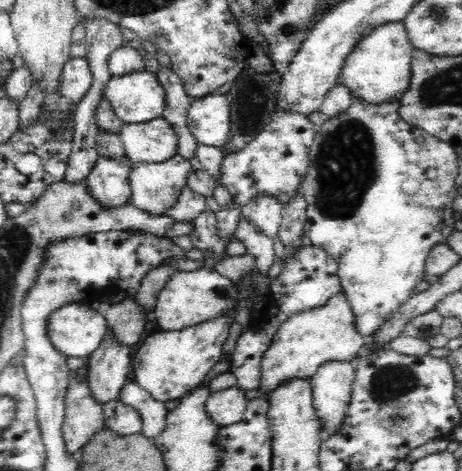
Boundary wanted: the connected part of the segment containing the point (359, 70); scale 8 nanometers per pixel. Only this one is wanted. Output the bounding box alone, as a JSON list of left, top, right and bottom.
[338,22,415,103]

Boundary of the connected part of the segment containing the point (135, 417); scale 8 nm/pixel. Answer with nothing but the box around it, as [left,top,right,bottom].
[103,399,141,435]

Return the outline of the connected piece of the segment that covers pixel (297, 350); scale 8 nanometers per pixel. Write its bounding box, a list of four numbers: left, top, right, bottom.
[258,292,370,394]

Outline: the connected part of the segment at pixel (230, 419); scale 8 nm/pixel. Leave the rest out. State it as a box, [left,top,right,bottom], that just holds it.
[205,386,247,427]

